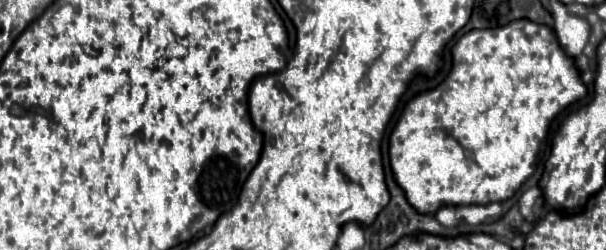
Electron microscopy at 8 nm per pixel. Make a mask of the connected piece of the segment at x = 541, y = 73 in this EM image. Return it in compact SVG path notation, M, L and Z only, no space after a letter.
M514 20L508 26L502 28L492 28L492 30L470 30L468 34L464 34L452 48L452 70L450 74L432 90L420 92L418 96L414 96L406 108L402 110L390 140L388 140L388 154L390 154L390 166L394 172L394 180L398 182L398 186L404 190L408 204L420 212L420 214L436 214L440 208L444 206L470 206L470 204L490 204L490 202L504 202L508 198L512 198L518 188L522 186L522 182L534 172L534 162L536 162L536 154L540 150L540 142L546 138L548 134L548 124L550 120L560 114L566 106L570 106L572 102L580 100L580 96L586 94L586 86L584 82L580 82L580 72L576 70L572 58L566 56L566 52L562 50L562 46L556 42L554 32L544 26L544 24L534 24L530 20Z

